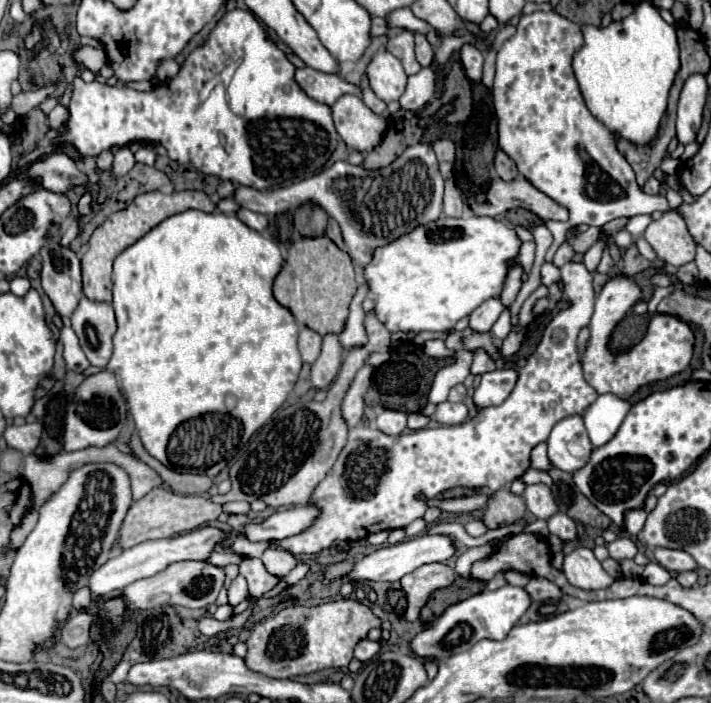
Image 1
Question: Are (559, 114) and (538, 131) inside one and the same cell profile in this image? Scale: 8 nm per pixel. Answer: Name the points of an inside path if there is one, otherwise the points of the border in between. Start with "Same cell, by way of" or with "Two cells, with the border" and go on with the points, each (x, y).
Same cell, by way of (548, 123)

